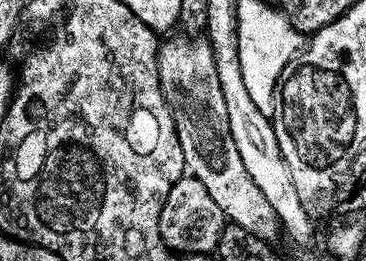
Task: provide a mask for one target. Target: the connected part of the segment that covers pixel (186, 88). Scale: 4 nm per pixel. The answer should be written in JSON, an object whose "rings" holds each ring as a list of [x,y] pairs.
{"rings":[[[187,33],[172,34],[172,39],[164,38],[159,45],[159,60],[157,61],[157,73],[159,74],[159,88],[167,102],[167,108],[171,110],[173,125],[177,129],[177,137],[181,141],[181,153],[186,174],[191,175],[205,189],[209,189],[209,197],[221,205],[224,216],[230,222],[241,225],[249,233],[253,233],[259,239],[275,241],[281,235],[281,226],[277,213],[269,201],[261,194],[261,189],[253,185],[253,177],[245,170],[245,164],[241,161],[241,153],[237,153],[237,145],[233,142],[233,132],[229,129],[229,112],[225,109],[225,93],[221,93],[221,77],[217,77],[217,65],[215,64],[215,50],[203,37],[192,37]]]}

